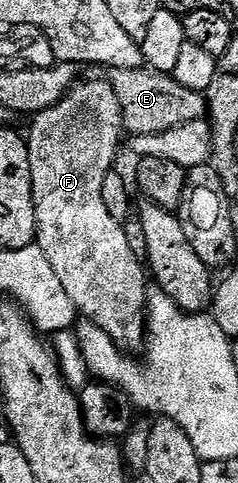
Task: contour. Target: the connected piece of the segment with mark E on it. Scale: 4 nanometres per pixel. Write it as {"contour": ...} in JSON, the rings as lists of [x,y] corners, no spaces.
{"contour":[[[149,67],[113,70],[112,84],[122,108],[125,132],[134,137],[163,133],[184,123],[201,121],[208,113],[208,101],[203,94],[184,87],[173,76],[156,73]]]}

